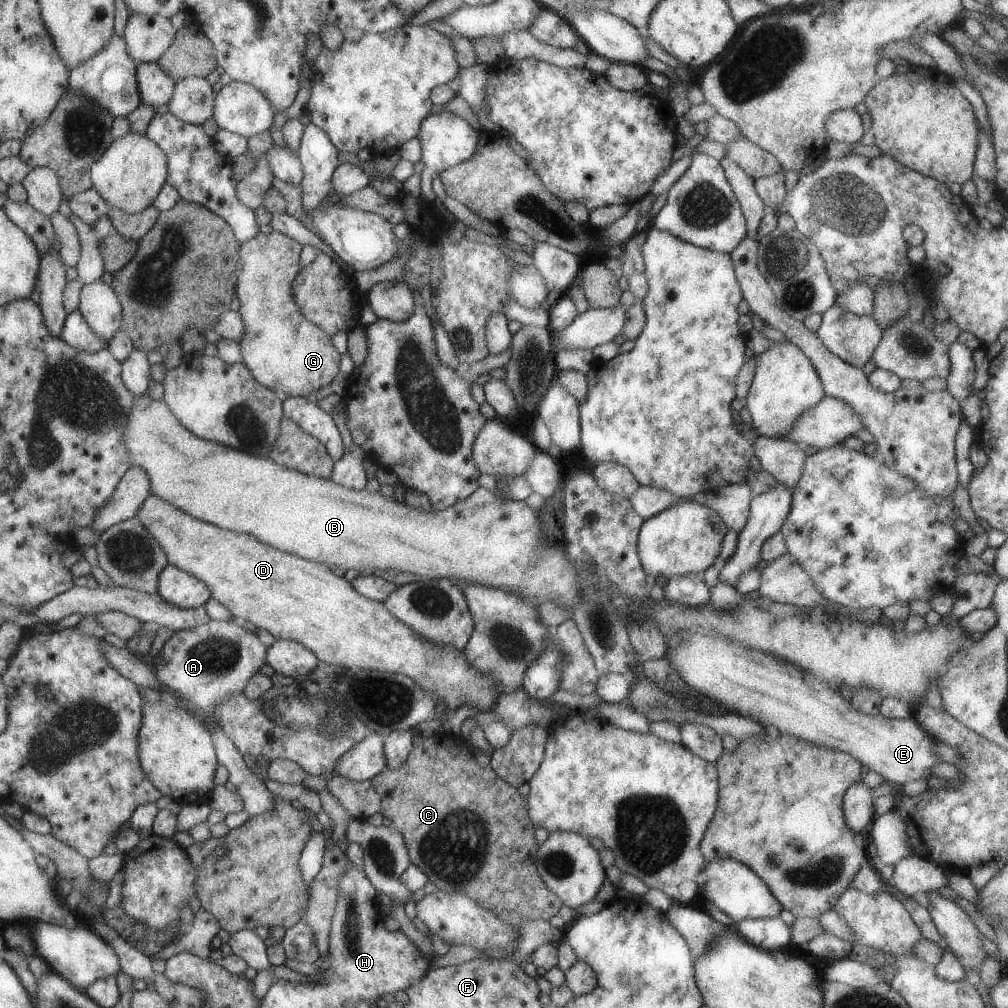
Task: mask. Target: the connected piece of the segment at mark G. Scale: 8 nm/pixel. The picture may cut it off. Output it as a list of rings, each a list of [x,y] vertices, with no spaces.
[[[272,231],[268,236],[258,233],[254,238],[240,245],[240,270],[237,278],[237,297],[240,302],[239,314],[244,322],[244,336],[239,342],[242,361],[256,380],[276,392],[282,398],[306,397],[326,386],[340,372],[340,352],[336,350],[331,335],[314,326],[296,306],[292,298],[292,284],[300,272],[300,252],[303,245],[284,235]]]

